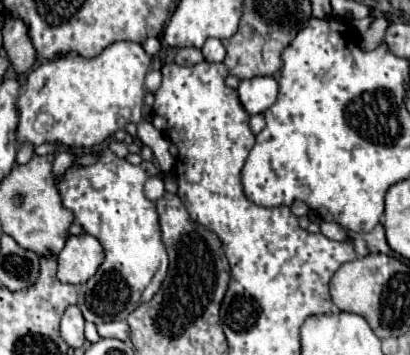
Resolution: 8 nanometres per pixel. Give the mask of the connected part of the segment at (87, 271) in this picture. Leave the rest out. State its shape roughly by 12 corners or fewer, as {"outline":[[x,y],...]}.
{"outline":[[92,235],[66,239],[58,279],[86,283],[104,249]]}

